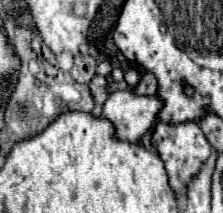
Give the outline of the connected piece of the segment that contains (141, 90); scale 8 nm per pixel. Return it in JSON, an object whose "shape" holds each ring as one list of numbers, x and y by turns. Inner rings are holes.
{"shape":[[144,73,140,83,134,87,136,95,154,95,156,93,156,79,150,73]]}

